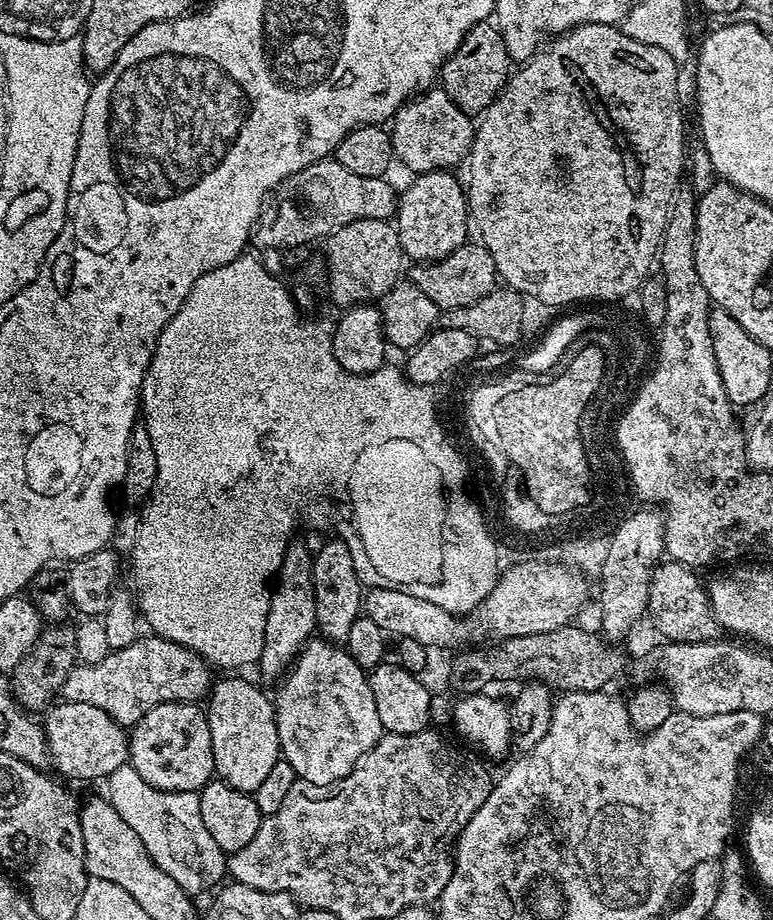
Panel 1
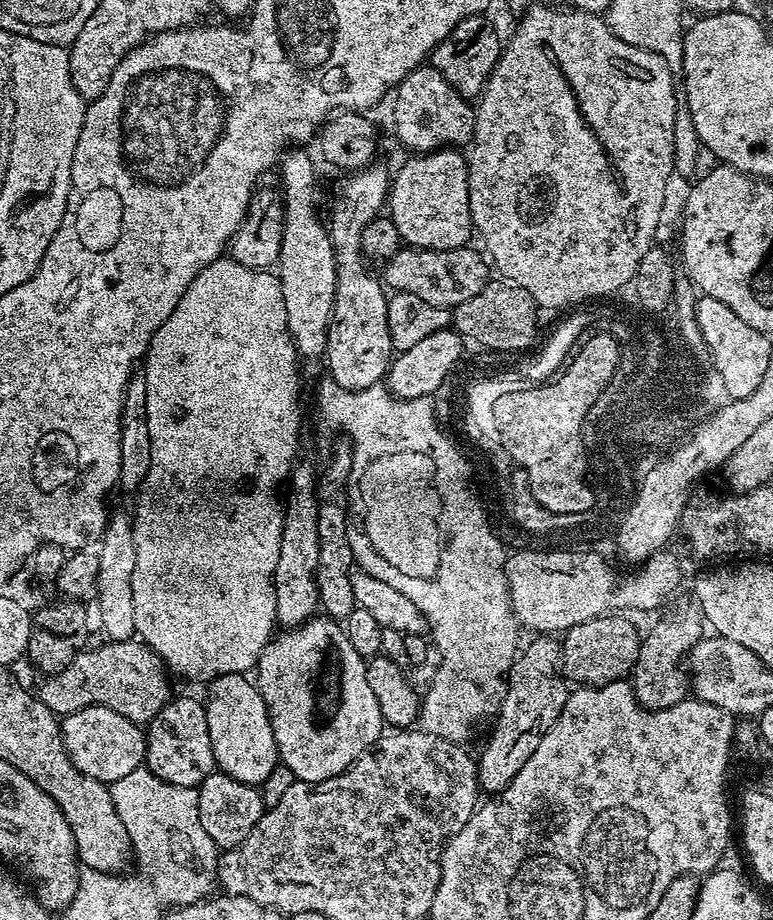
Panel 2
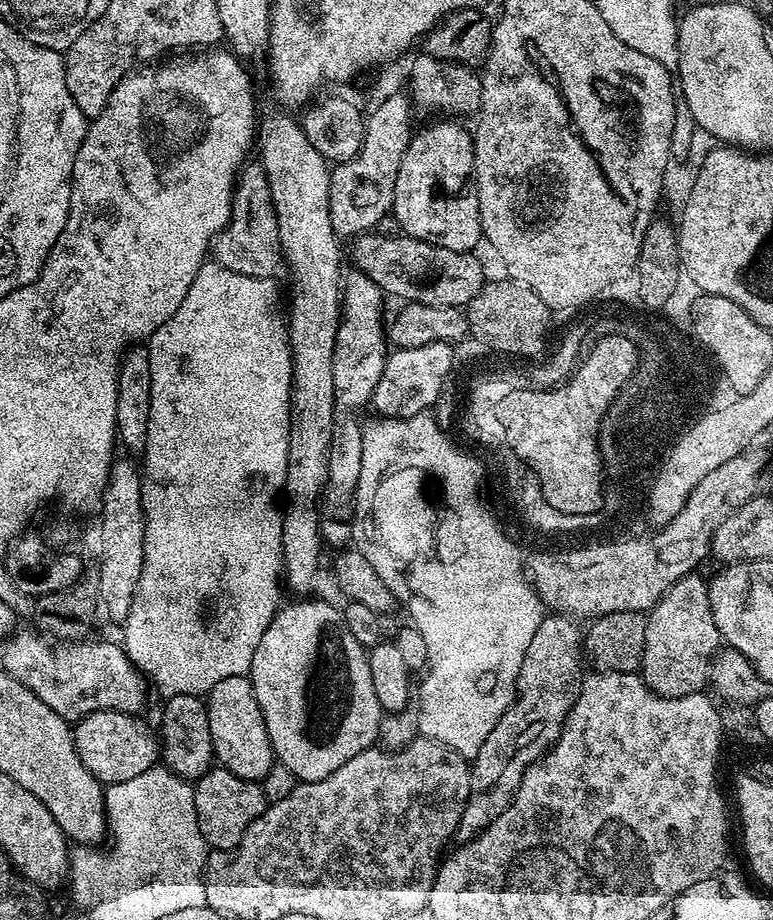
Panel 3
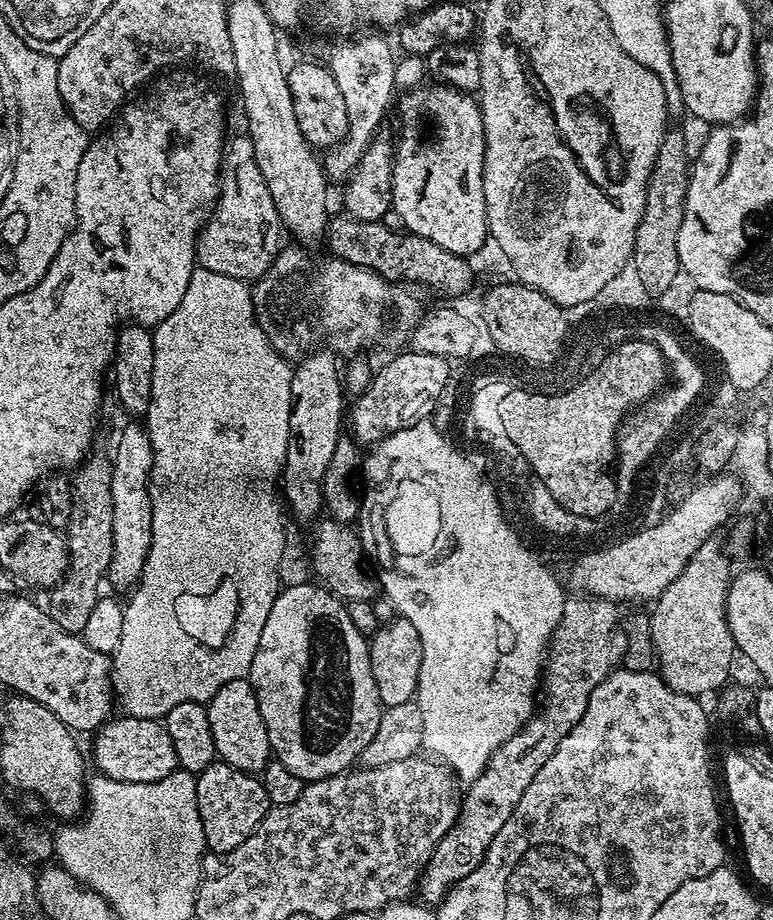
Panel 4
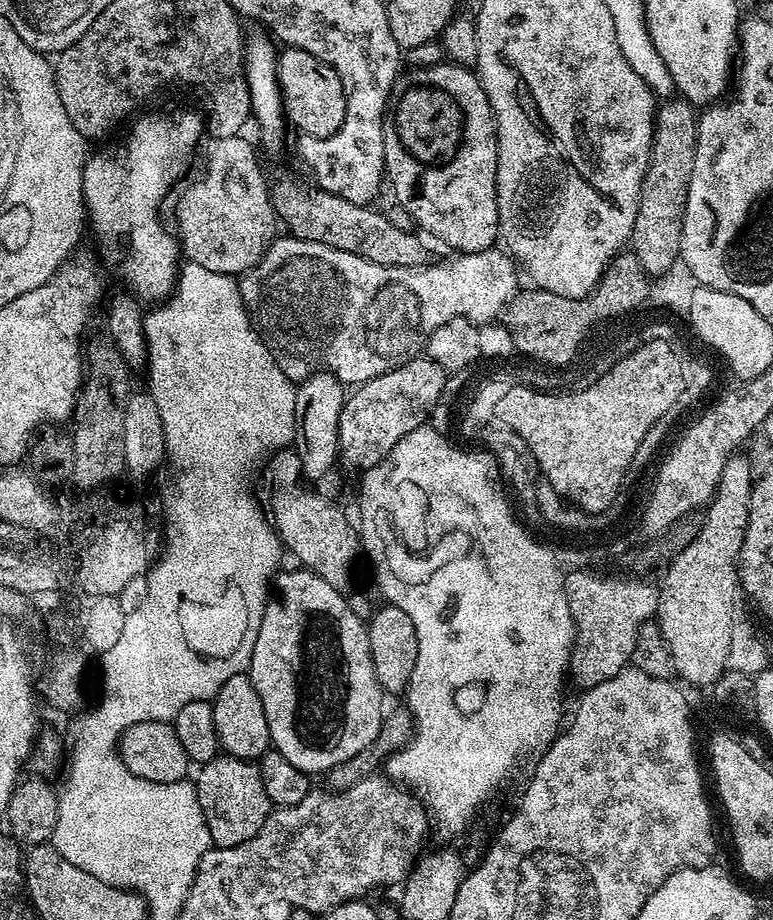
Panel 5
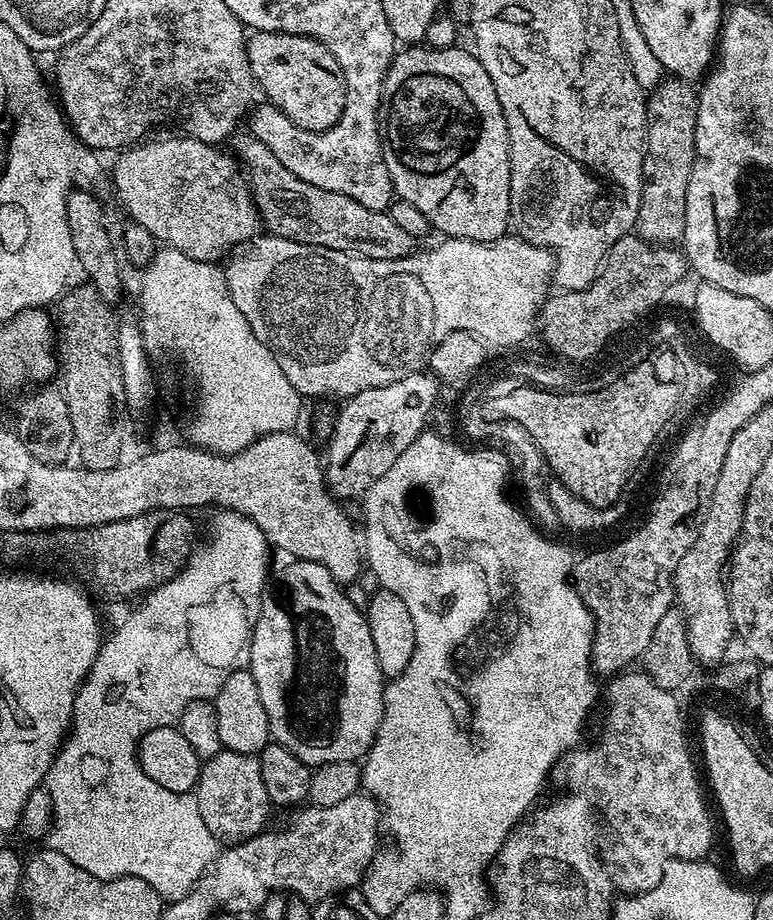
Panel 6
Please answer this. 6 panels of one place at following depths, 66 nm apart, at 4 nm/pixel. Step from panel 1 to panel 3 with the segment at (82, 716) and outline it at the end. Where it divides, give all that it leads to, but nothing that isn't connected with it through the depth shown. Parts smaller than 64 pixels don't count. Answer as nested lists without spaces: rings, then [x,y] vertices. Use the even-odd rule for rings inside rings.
[[[90,712],[75,721],[72,728],[74,746],[82,766],[94,774],[101,784],[130,784],[139,781],[155,764],[160,755],[160,741],[157,733],[152,732],[140,721],[139,715],[131,712]]]

